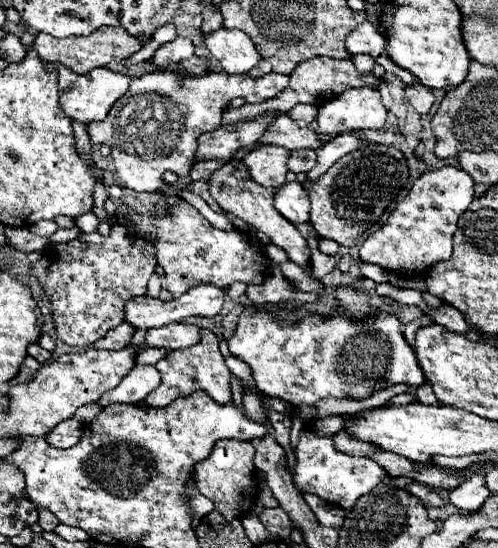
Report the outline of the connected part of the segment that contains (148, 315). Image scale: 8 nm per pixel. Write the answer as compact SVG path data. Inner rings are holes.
M199 285L189 289L185 295L171 299L171 301L161 301L161 299L153 299L147 295L141 297L133 297L125 303L125 321L135 327L135 329L151 329L151 327L161 327L161 325L169 325L169 323L177 323L183 321L187 317L193 315L201 315L201 317L215 317L221 311L223 299L225 299L225 289L215 287L215 285Z

